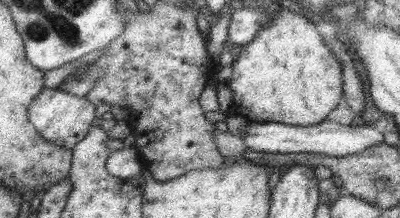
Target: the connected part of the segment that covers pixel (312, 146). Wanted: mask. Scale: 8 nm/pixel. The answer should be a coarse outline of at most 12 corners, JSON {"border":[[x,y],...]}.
{"border":[[248,121],[247,149],[341,157],[383,142],[371,125]]}

